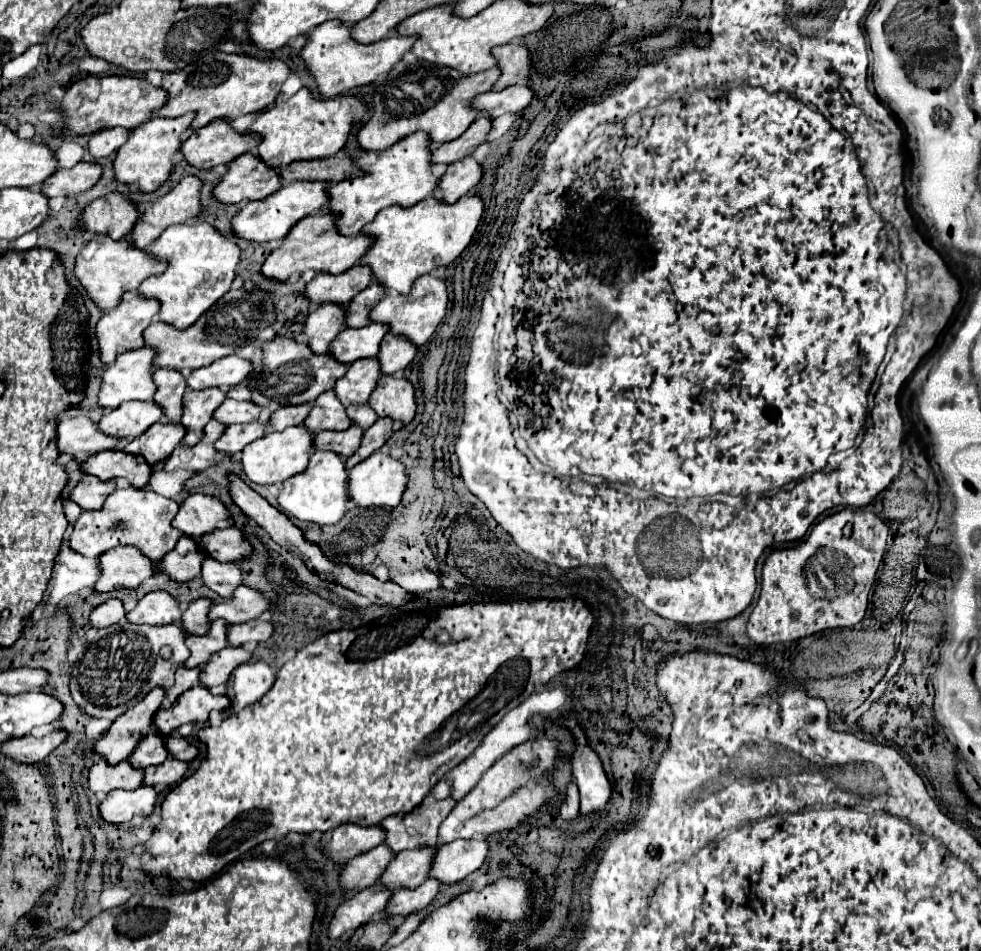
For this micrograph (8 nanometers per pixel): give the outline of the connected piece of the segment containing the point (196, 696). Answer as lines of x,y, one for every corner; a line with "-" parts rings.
196,686
186,690
170,708
158,710
152,718
152,724
160,736
168,736
174,728
188,722
206,722
212,710
224,710
230,706
228,696
214,696
206,688

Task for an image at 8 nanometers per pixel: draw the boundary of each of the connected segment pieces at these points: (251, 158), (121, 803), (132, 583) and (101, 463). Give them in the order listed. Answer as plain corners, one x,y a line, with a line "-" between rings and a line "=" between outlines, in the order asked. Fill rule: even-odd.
242,154
230,162
226,174
212,190
212,198
222,204
240,204
244,200
262,200
278,188
276,170
264,166
254,154
=
140,786
136,790
112,790
100,804
98,814
104,822
126,824
134,818
146,818
156,806
158,792
=
112,548
100,558
100,578
94,584
96,592
112,592
120,588
138,588
146,578
156,574
156,566
132,548
=
98,452
90,458
86,458
80,464
80,470
84,474
96,476
100,480
112,480
112,478
126,478
130,486
144,488
150,480
150,466
140,456
132,456
126,452

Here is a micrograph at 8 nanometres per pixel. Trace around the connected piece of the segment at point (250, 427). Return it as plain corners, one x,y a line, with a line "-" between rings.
264,420
250,422
246,426
232,424
232,426
226,426
226,430
222,432
222,436
214,442
214,448
218,452
224,452
224,454
236,454
246,444
262,438
266,432
268,432
268,422
264,422

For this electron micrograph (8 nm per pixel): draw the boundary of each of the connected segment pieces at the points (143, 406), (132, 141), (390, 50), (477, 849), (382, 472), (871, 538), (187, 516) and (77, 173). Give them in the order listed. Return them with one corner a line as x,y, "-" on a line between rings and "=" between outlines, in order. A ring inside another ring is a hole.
126,402
116,410
102,416
98,430
112,438
136,438
146,432
154,422
160,422
162,414
154,402
=
184,114
180,118
150,118
148,122
136,126
128,140
118,148
114,158
114,178
122,184
138,184
140,192
154,192
164,184
172,170
172,156
180,148
180,134
188,130
194,114
=
324,22
308,32
308,40
300,50
300,60
306,64
308,72
316,80
318,92
326,98
334,98
350,88
374,82
380,74
388,74
396,62
412,48
416,38
390,36
372,44
358,44
350,38
350,28
342,22
=
486,838
454,840
450,844
438,844
432,856
428,878
434,878
442,884
454,884
478,870
488,856
=
376,452
364,462
356,464
348,474
348,498
358,508
396,508
404,494
408,476
402,462
390,458
386,452
=
844,508
812,528
806,542
794,548
774,550
762,568
762,586
756,608
752,610
746,634
754,646
770,646
778,642
792,642
828,628
850,628
862,622
868,610
868,596
876,580
876,572
884,560
888,526
868,510
=
192,494
180,504
172,526
178,528
184,536
196,540
200,534
216,530
224,520
228,520
228,510
220,500
206,494
=
80,162
74,168
56,170
52,176
48,176
42,182
40,190
48,198
80,194
80,192
86,192
88,188
92,188
96,184
96,180
100,178
100,174
102,174
102,168
98,164

